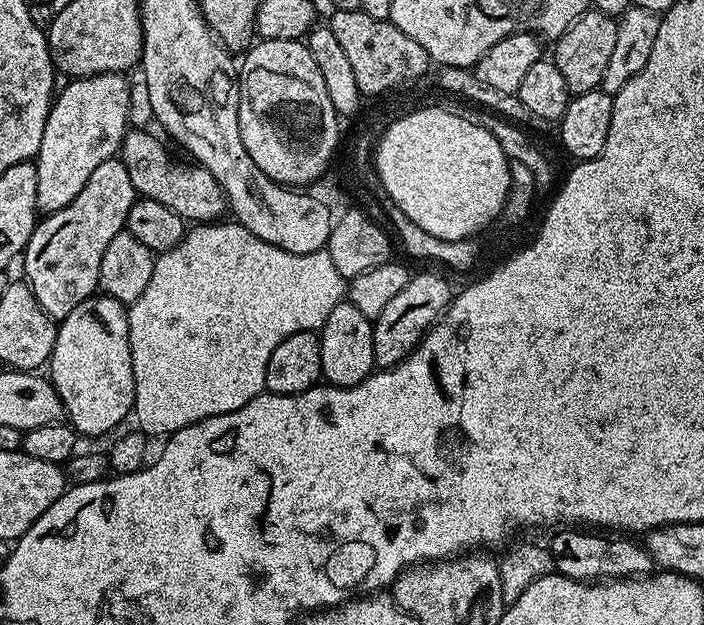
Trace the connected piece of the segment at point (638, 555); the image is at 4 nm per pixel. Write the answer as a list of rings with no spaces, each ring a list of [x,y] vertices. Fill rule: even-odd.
[[[560,530],[550,543],[555,571],[571,580],[585,582],[635,578],[649,575],[653,571],[652,556],[644,549],[643,543],[636,541],[635,544],[632,541],[635,539],[620,534],[609,535],[612,536],[609,540],[604,536],[607,535],[592,530]]]

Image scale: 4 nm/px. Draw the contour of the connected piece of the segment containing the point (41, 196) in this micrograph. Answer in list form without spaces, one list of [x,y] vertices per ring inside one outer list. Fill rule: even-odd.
[[[119,72],[81,76],[69,79],[68,85],[55,93],[46,130],[42,130],[40,153],[34,158],[38,170],[36,206],[41,213],[70,206],[94,169],[119,153],[120,143],[130,128],[128,107],[132,104],[132,92],[128,89],[128,78]]]

